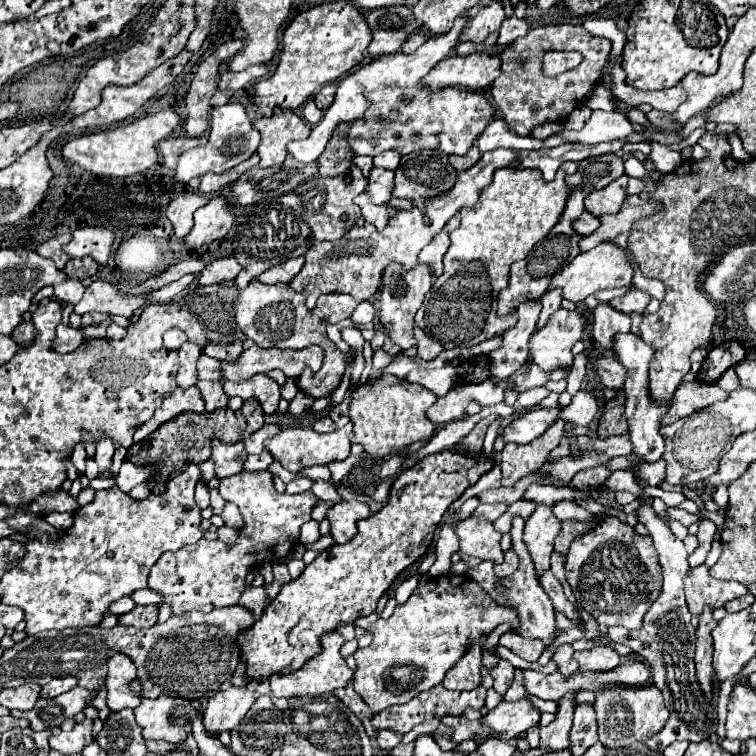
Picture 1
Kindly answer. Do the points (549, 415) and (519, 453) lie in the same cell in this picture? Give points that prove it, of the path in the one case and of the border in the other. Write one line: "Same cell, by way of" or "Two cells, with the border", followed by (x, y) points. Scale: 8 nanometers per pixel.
Two cells, with the border (505, 443), (529, 444), (542, 436), (548, 428), (553, 427), (554, 422), (560, 419)

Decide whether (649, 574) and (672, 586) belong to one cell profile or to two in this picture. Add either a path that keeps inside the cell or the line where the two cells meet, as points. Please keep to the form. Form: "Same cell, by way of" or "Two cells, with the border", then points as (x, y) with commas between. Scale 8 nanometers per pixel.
Two cells, with the border (609, 627), (618, 625), (627, 629), (641, 628), (644, 616), (650, 611), (651, 605), (662, 593), (662, 567), (659, 563), (658, 551), (650, 535)

